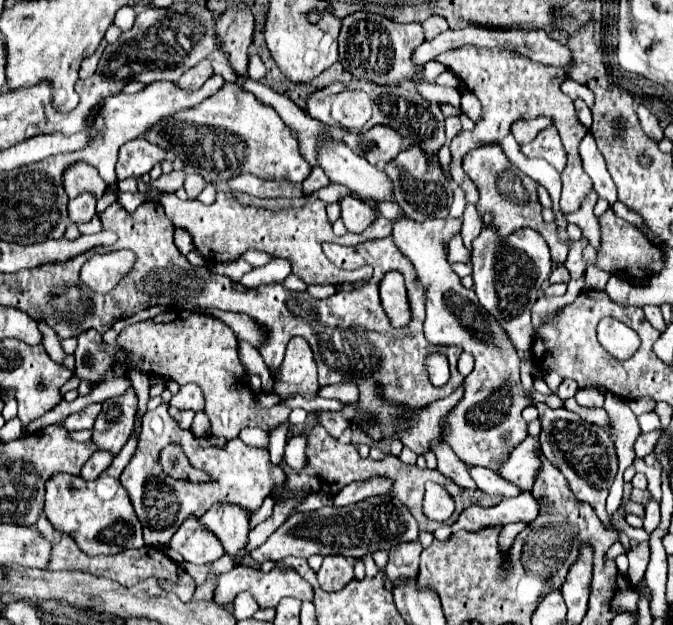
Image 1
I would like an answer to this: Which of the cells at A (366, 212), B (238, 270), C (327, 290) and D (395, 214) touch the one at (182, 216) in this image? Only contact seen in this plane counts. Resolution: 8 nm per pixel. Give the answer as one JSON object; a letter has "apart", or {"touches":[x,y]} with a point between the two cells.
{"A":{"touches":[362,231]},"B":{"touches":[225,262]},"C":{"touches":[323,283]},"D":{"touches":[386,217]}}

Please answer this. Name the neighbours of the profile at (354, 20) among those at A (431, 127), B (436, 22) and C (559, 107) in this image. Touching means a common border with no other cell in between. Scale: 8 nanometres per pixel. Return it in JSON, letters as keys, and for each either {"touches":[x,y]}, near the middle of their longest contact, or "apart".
{"A":{"touches":[391,85]},"B":{"touches":[423,31]},"C":{"touches":[441,63]}}

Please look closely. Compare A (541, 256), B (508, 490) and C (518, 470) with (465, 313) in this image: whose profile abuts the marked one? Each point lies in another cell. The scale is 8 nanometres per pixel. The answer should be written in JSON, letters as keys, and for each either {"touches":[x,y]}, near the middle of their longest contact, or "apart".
{"A":{"touches":[497,321]},"B":{"touches":[483,466]},"C":{"touches":[510,451]}}

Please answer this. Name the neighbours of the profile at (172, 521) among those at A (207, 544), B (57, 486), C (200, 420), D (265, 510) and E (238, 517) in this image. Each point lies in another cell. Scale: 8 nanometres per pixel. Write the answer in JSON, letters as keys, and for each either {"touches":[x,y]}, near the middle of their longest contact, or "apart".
{"A":{"touches":[179,527]},"B":{"touches":[129,496]},"C":{"touches":[196,436]},"D":{"touches":[259,507]},"E":{"touches":[227,503]}}

